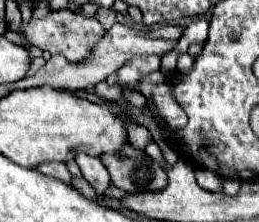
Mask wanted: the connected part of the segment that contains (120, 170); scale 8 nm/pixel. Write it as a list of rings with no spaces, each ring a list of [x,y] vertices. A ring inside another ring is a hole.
[[[125,142],[117,154],[101,154],[101,162],[109,170],[111,182],[129,194],[165,188],[165,170],[143,150],[133,148],[129,142]]]

